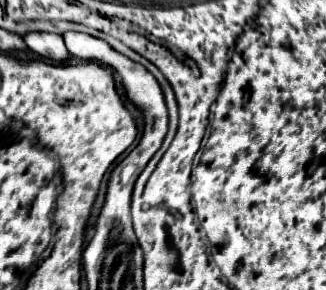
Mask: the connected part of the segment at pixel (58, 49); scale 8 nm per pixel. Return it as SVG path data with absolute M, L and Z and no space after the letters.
M34 32L34 34L26 34L24 42L34 54L38 54L46 60L64 62L70 56L66 46L64 46L62 36L58 36L58 34L38 34L38 32Z

